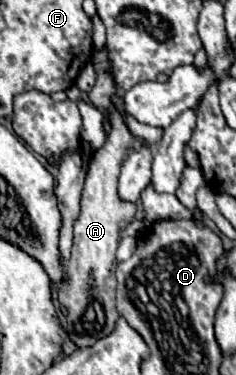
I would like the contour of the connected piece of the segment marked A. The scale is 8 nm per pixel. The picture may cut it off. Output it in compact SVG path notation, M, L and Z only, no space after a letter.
M105 48L95 50L91 60L97 80L89 92L89 104L101 112L109 112L109 126L111 130L105 136L105 144L93 152L85 186L81 194L81 212L73 224L73 246L71 258L67 264L67 280L59 286L59 302L67 306L67 332L69 338L77 346L91 346L97 338L103 338L113 330L115 320L119 318L115 306L115 270L117 270L117 244L121 240L121 232L129 222L135 220L137 206L133 202L125 202L117 194L117 178L121 162L131 146L131 132L125 124L125 114L113 106L113 96L117 94L117 86L113 82L111 62Z

